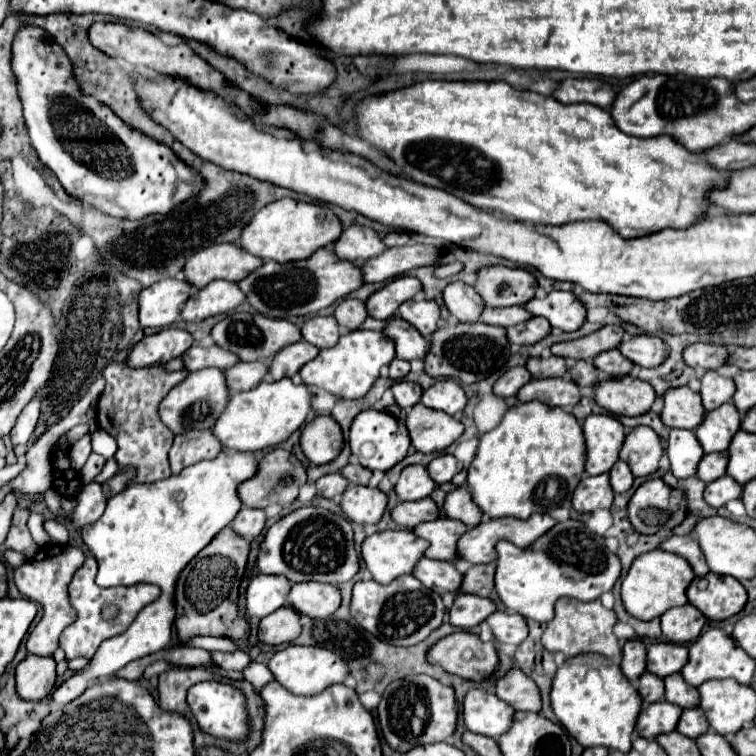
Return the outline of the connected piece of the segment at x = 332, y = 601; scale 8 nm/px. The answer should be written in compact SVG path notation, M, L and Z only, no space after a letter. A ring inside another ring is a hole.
M321 582L293 584L289 592L289 604L309 618L327 618L341 604L341 592L337 586Z

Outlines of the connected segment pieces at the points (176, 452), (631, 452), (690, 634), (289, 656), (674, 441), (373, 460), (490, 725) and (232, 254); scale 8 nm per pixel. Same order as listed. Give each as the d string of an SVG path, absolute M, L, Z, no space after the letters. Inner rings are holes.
M199 430L199 432L183 432L183 436L175 436L175 442L169 452L169 462L173 474L179 474L183 468L199 462L199 460L211 460L219 454L221 444L215 440L213 432Z
M637 426L627 432L621 448L621 460L629 464L633 476L651 476L659 468L663 456L661 438L647 426Z
M685 604L671 608L661 616L661 630L665 640L687 644L701 634L705 622L707 618L695 606Z
M287 646L285 650L279 650L271 662L269 670L275 674L275 680L289 688L293 694L319 694L331 684L345 682L349 676L349 664L341 658L335 656L335 652L327 652L327 648L315 648L315 646Z
M671 430L667 456L671 460L671 472L675 478L691 478L697 474L699 460L703 458L703 446L691 430Z
M363 410L361 414L357 414L357 418L351 424L351 432L349 432L349 446L353 456L357 456L359 464L369 468L369 470L389 470L395 464L399 464L407 452L409 452L409 432L403 420L387 414L387 412L379 412L379 410Z
M473 688L465 696L463 720L465 726L475 734L483 734L497 740L503 732L511 728L513 716L515 708L481 688Z
M213 244L193 254L185 264L185 276L195 288L207 286L211 280L239 282L265 262L251 252L243 252L237 244Z

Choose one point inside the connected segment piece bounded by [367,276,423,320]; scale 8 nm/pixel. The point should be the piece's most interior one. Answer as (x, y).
(383, 304)

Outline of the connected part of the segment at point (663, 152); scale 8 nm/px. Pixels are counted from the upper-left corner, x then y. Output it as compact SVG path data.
M425 80L409 88L401 88L395 92L387 92L381 96L365 98L357 106L357 130L361 138L371 142L375 148L385 150L387 156L415 182L443 188L445 192L451 192L453 196L461 198L467 204L489 208L489 210L501 210L511 220L521 222L533 222L533 224L551 224L551 226L563 226L569 222L579 220L603 220L609 226L613 226L615 232L619 232L623 238L639 238L653 232L659 232L663 228L687 228L701 218L709 214L711 202L707 200L707 192L715 188L725 188L727 178L713 168L709 162L705 162L703 156L689 152L683 148L673 136L657 136L657 138L635 138L629 134L623 134L611 114L599 106L593 104L561 104L553 96L545 98L535 92L521 92L511 88L507 82L441 82L441 80Z

